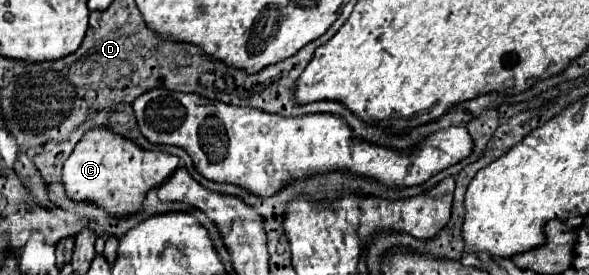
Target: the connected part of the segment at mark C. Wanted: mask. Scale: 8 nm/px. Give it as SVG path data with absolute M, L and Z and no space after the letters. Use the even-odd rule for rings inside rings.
M94 126L84 132L62 168L62 182L72 200L90 200L112 216L142 210L142 200L152 186L162 184L178 168L178 156L144 150L136 142L116 134L110 126Z

